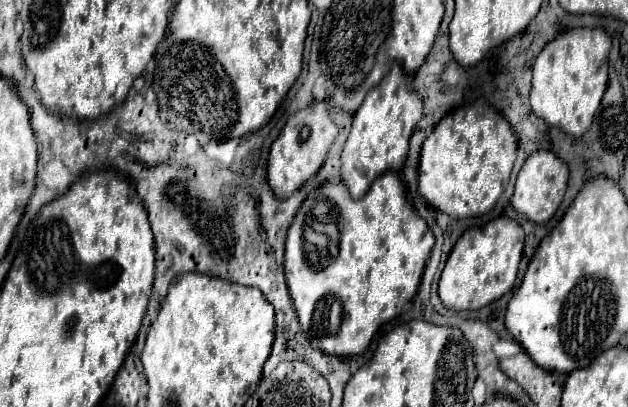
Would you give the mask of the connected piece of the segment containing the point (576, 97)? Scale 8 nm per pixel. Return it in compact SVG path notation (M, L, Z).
M576 27L550 41L540 51L532 67L532 111L548 125L562 129L568 135L584 135L584 131L592 125L592 117L598 111L600 99L606 91L610 47L610 35L600 27Z

